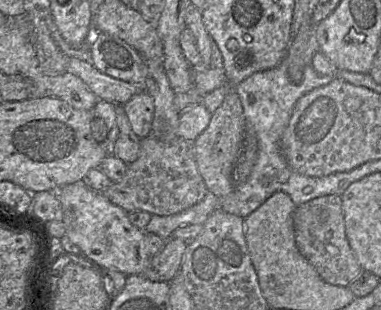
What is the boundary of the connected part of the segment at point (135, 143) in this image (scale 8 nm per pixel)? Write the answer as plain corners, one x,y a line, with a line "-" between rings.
116,105
116,117
119,134
110,153
130,164
139,156
141,139
134,133
123,105

